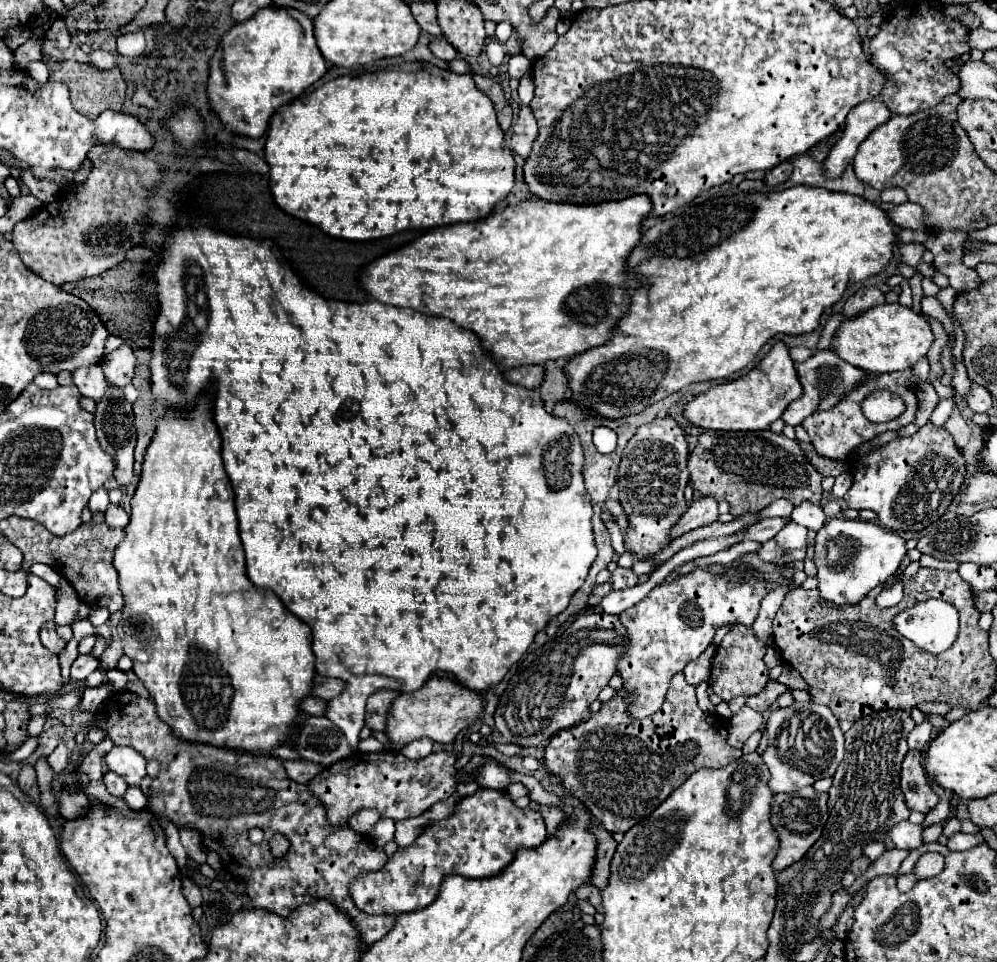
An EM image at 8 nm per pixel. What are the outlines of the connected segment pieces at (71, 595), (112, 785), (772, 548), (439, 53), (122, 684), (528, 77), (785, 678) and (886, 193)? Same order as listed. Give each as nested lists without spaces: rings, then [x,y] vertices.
[[[62,580],[60,588],[56,590],[56,616],[54,616],[54,622],[58,626],[72,622],[78,616],[78,606],[80,606],[80,600],[78,600],[76,590],[66,580]]]
[[[106,770],[106,772],[104,772],[104,784],[106,784],[108,792],[110,792],[112,796],[116,796],[116,798],[122,798],[124,792],[126,792],[126,788],[128,788],[128,784],[126,784],[118,774],[114,774],[112,770]]]
[[[768,540],[768,542],[764,542],[762,548],[758,550],[758,556],[760,556],[764,562],[774,562],[776,558],[784,556],[784,552],[778,548],[776,540]]]
[[[434,38],[430,44],[428,44],[428,48],[432,50],[432,54],[436,56],[436,58],[440,58],[440,60],[452,60],[454,56],[456,56],[456,50],[444,40],[444,38]]]
[[[114,668],[114,670],[106,672],[106,678],[108,678],[108,682],[114,686],[114,690],[116,690],[116,692],[128,690],[128,688],[126,688],[126,682],[128,682],[128,678],[126,678],[126,674],[124,674],[122,670]]]
[[[530,70],[520,78],[520,86],[518,86],[518,96],[520,96],[520,102],[528,104],[532,100],[532,94],[534,94],[534,82],[532,82],[532,74]]]
[[[784,664],[784,672],[780,674],[778,682],[786,684],[790,690],[808,690],[808,684],[802,680],[802,676],[794,668],[788,668],[788,664]]]
[[[888,188],[880,192],[880,200],[886,204],[902,204],[906,202],[906,192],[902,192],[900,188]]]

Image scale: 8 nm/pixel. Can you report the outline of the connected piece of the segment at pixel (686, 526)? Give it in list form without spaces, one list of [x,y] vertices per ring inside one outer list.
[[[700,498],[700,500],[694,500],[688,506],[688,512],[674,526],[672,534],[674,536],[680,536],[680,534],[686,534],[686,532],[696,530],[700,526],[708,526],[708,524],[716,522],[718,516],[720,516],[720,512],[718,512],[718,500],[716,498]]]

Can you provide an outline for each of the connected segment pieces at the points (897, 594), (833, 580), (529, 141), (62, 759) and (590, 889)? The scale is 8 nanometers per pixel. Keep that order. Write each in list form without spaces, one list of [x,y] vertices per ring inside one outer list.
[[[898,582],[898,584],[894,584],[892,588],[880,592],[878,598],[876,598],[876,604],[878,604],[880,608],[888,608],[888,606],[896,606],[900,600],[902,600],[902,584]]]
[[[830,518],[818,532],[814,544],[814,562],[818,566],[818,592],[824,602],[834,606],[858,604],[882,580],[896,572],[906,554],[904,538],[880,528],[874,522]]]
[[[520,104],[520,112],[518,112],[518,120],[514,122],[512,126],[512,136],[510,136],[510,148],[526,158],[530,154],[530,148],[534,144],[538,136],[538,124],[536,124],[536,118],[530,110],[530,106],[524,106]]]
[[[64,742],[58,744],[58,748],[46,758],[48,766],[52,768],[52,772],[64,772],[68,766],[68,748]]]
[[[584,884],[580,886],[578,890],[574,890],[574,894],[580,898],[580,900],[588,900],[598,912],[602,912],[602,896],[600,896],[600,890],[592,884]]]

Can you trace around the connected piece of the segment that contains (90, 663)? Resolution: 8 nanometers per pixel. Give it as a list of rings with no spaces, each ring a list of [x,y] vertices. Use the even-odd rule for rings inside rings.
[[[78,656],[76,660],[74,660],[74,664],[72,664],[72,680],[76,680],[76,682],[84,682],[86,680],[86,676],[90,674],[90,672],[94,672],[98,668],[98,660],[96,658],[92,658],[92,656]]]

